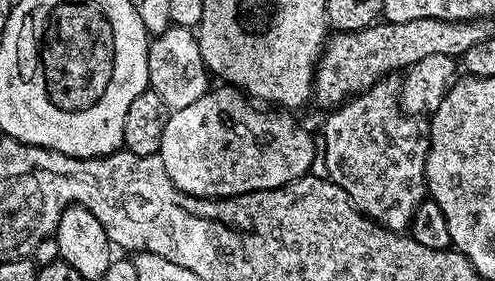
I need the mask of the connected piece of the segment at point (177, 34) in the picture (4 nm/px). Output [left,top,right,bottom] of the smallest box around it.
[147,24,213,111]

